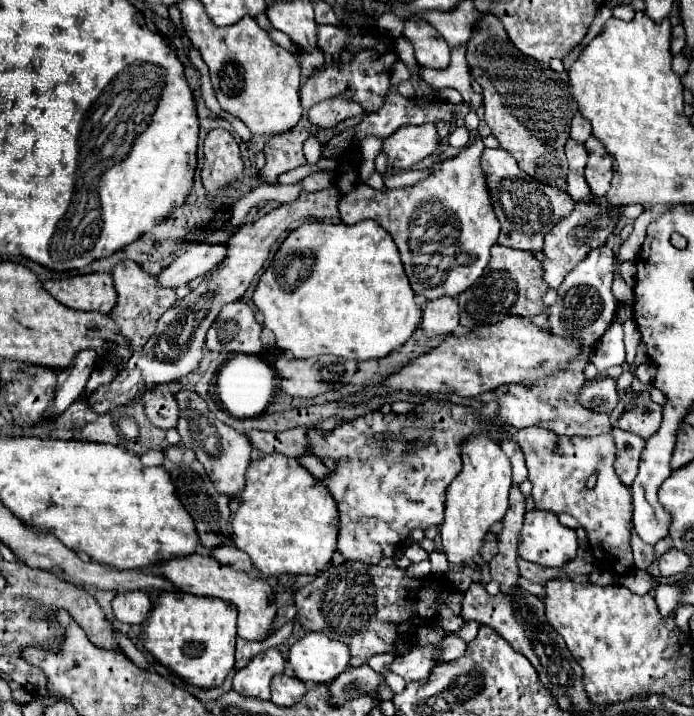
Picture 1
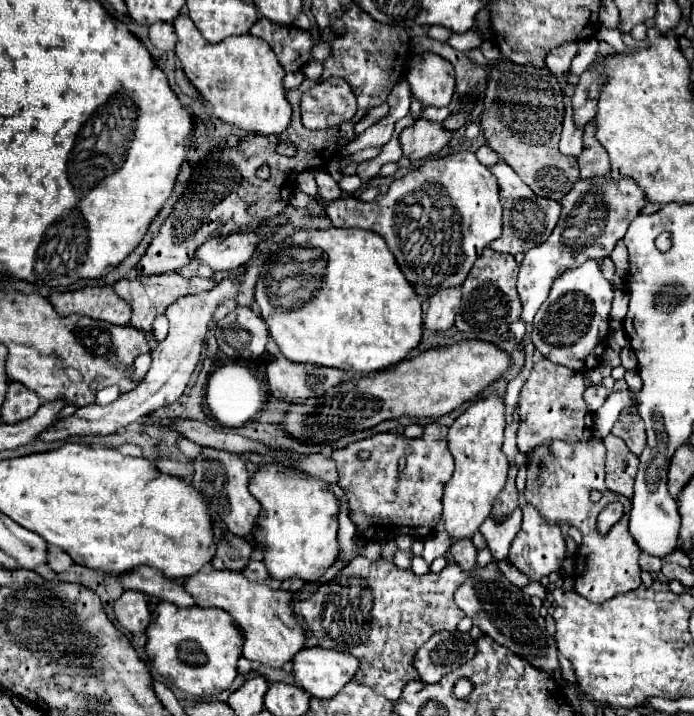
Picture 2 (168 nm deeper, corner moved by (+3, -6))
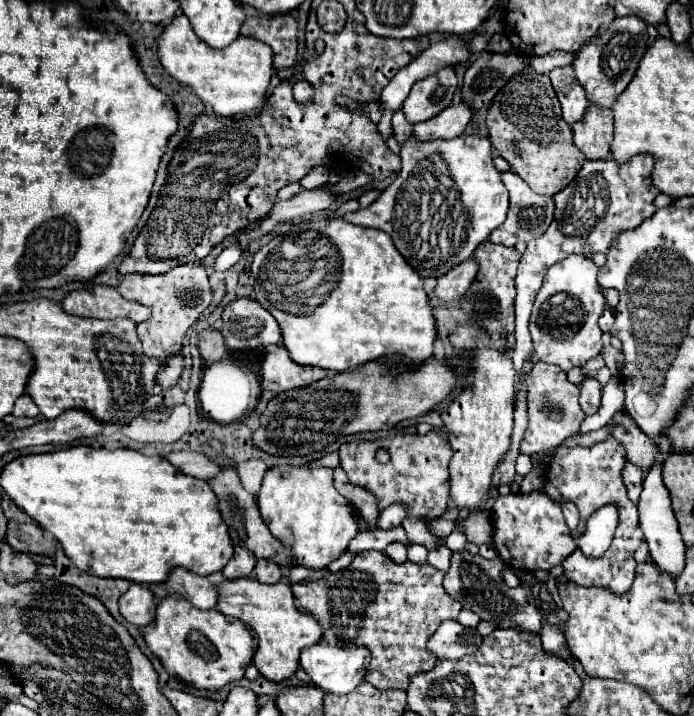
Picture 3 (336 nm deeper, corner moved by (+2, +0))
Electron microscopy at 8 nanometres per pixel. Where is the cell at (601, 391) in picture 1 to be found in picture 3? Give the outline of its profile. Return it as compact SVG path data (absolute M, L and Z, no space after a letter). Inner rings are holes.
M585 378L581 382L579 404L581 404L585 414L595 414L599 410L599 406L601 406L601 392L603 392L603 386L595 378Z

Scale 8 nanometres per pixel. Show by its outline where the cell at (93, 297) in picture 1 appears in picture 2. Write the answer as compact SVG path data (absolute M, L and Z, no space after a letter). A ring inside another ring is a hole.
M110 286L82 288L66 294L52 294L50 302L60 316L82 314L94 320L104 320L120 326L126 326L132 316L130 304L118 298Z

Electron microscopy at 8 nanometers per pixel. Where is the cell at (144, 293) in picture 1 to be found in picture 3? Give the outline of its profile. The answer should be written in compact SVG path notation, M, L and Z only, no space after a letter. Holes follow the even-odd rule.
M183 264L159 276L127 274L119 284L119 294L127 300L137 300L139 304L151 308L153 316L137 324L137 335L142 344L143 354L149 358L165 358L167 354L179 352L183 346L185 332L197 322L197 318L211 304L211 288L207 272L197 264Z

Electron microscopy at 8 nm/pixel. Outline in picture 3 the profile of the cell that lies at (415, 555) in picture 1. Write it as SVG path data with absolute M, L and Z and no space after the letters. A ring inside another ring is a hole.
M393 542L385 548L387 556L393 560L393 562L405 562L407 560L407 546L401 544L401 542Z

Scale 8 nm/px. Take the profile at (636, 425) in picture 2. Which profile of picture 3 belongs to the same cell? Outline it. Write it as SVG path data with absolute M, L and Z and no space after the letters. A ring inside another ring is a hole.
M625 408L611 418L611 424L613 426L609 428L609 432L627 450L627 460L647 472L651 468L651 462L655 462L653 442L647 438L647 434L643 434L643 430L635 424L635 420L631 418L631 414L627 414Z

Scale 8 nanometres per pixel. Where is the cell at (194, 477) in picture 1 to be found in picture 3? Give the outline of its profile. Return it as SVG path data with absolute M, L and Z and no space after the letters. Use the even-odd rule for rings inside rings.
M235 546L235 554L229 560L229 564L223 568L223 576L225 578L241 578L241 576L249 576L253 572L255 566L255 554L251 554L247 548Z

